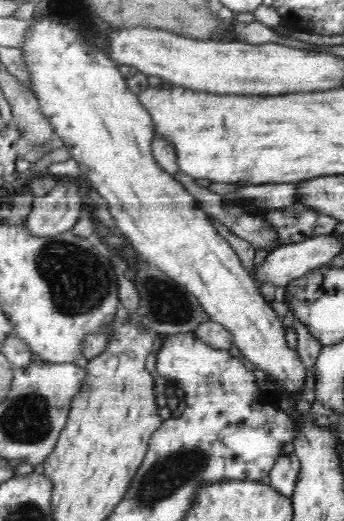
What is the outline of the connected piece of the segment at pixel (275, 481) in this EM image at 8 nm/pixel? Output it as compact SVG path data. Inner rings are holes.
M295 453L280 455L270 470L267 482L279 494L290 498L296 488L301 464Z

